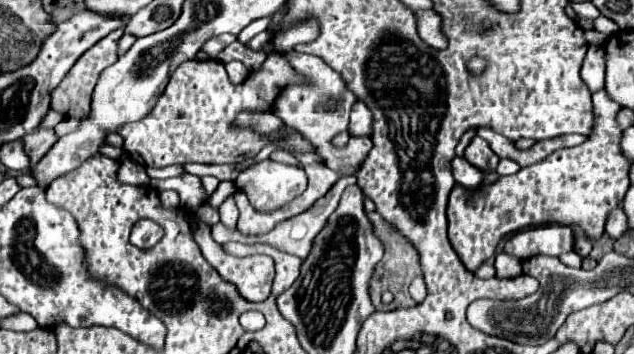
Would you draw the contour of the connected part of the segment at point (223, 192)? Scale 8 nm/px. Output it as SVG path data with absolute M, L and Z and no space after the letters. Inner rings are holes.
M224 180L224 182L220 182L218 184L218 188L216 188L216 192L210 196L210 204L214 206L214 208L218 208L230 194L234 194L236 192L236 186L234 186L234 182L230 182L230 180Z

